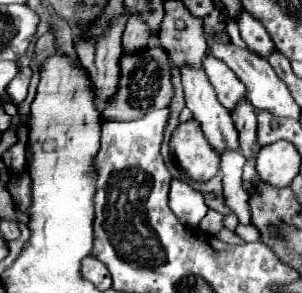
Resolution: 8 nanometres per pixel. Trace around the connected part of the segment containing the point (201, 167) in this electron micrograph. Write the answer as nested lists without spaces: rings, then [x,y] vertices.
[[[196,119],[180,123],[170,139],[170,151],[190,181],[208,181],[220,169],[220,157],[206,143]]]

